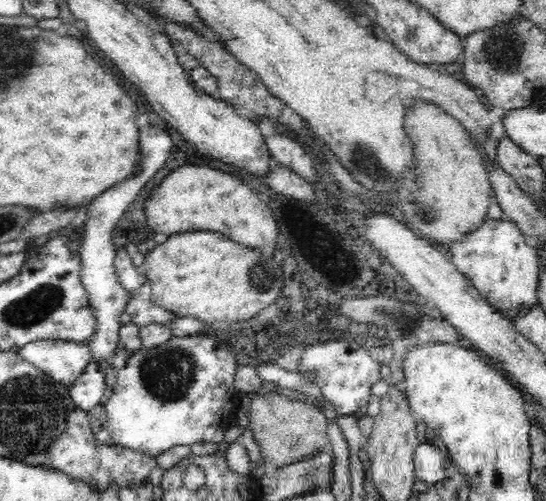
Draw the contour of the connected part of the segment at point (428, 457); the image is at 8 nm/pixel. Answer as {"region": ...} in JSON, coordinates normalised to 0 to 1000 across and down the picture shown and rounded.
{"region":[[[777,880],[767,884],[756,906],[762,958],[793,966],[817,956],[819,910],[802,892]]]}

